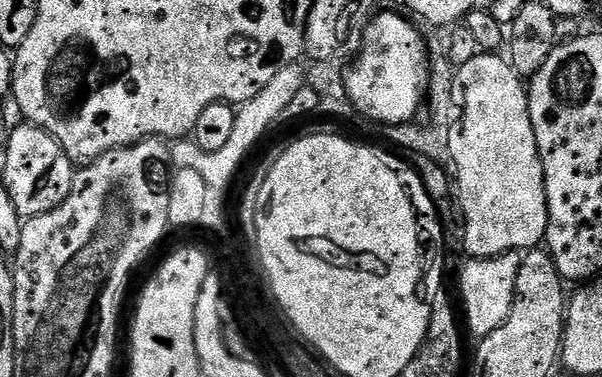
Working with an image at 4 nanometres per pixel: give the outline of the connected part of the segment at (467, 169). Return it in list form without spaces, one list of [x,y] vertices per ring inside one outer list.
[[[473,55],[453,73],[448,115],[455,201],[465,216],[468,256],[496,259],[513,251],[509,249],[538,248],[545,239],[549,208],[543,163],[531,127],[529,94],[522,78],[504,56]]]

